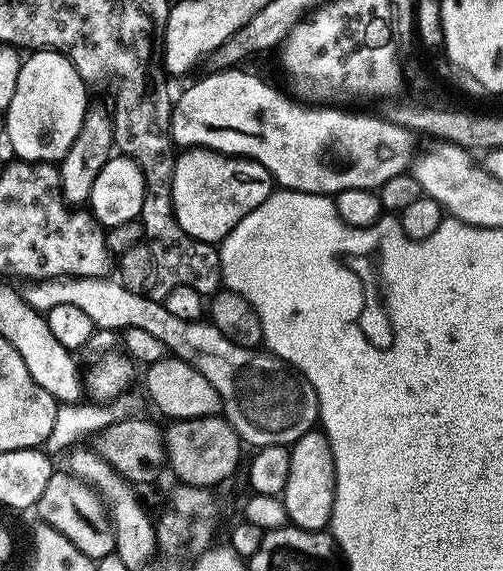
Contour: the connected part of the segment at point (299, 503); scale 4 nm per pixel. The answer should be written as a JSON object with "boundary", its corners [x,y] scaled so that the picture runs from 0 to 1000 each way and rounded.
{"boundary":[[[620,753],[598,760],[598,767],[577,779],[577,786],[575,844],[567,844],[561,865],[573,912],[584,923],[616,932],[644,930],[658,914],[666,870],[666,811],[654,767],[638,753]]]}

